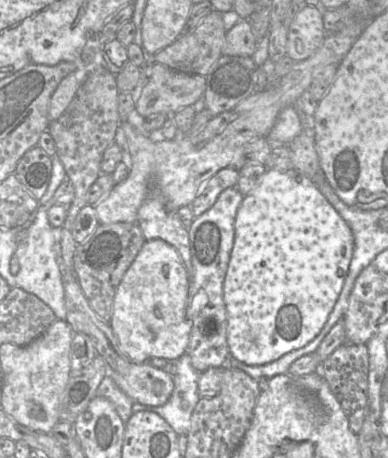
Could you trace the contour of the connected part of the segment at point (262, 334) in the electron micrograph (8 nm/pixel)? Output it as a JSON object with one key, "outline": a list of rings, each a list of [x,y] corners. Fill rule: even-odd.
{"outline":[[[267,169],[258,184],[243,197],[235,217],[234,244],[224,280],[229,355],[247,365],[263,365],[311,342],[320,333],[333,310],[347,277],[353,250],[354,237],[350,227],[307,177],[295,169],[288,171]]]}

